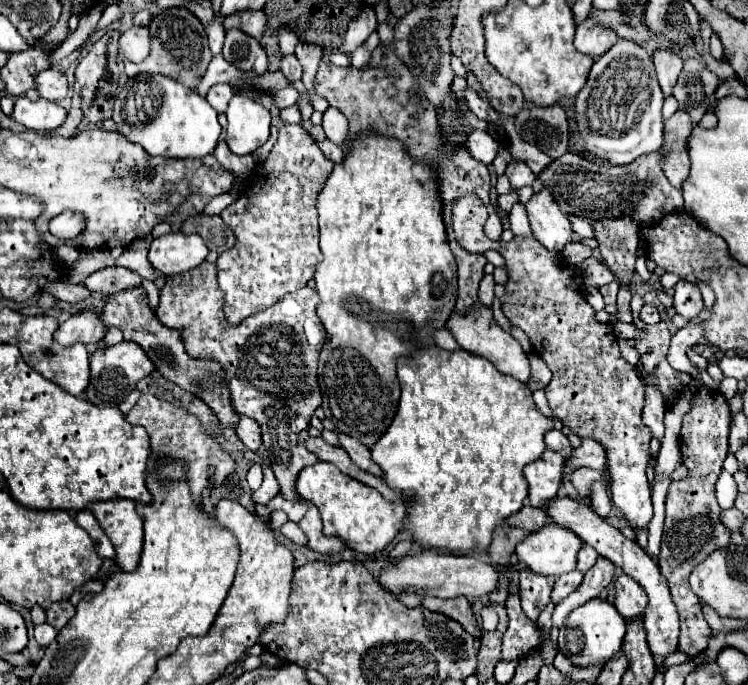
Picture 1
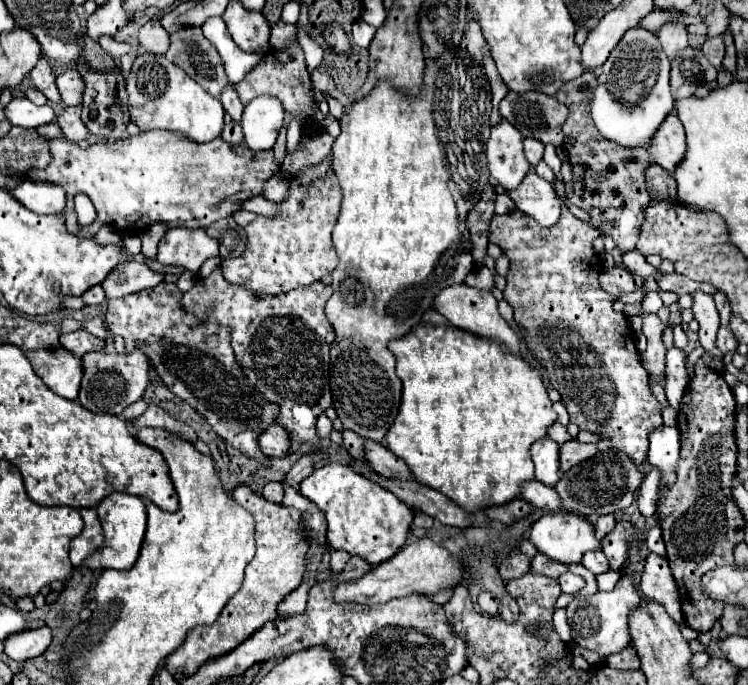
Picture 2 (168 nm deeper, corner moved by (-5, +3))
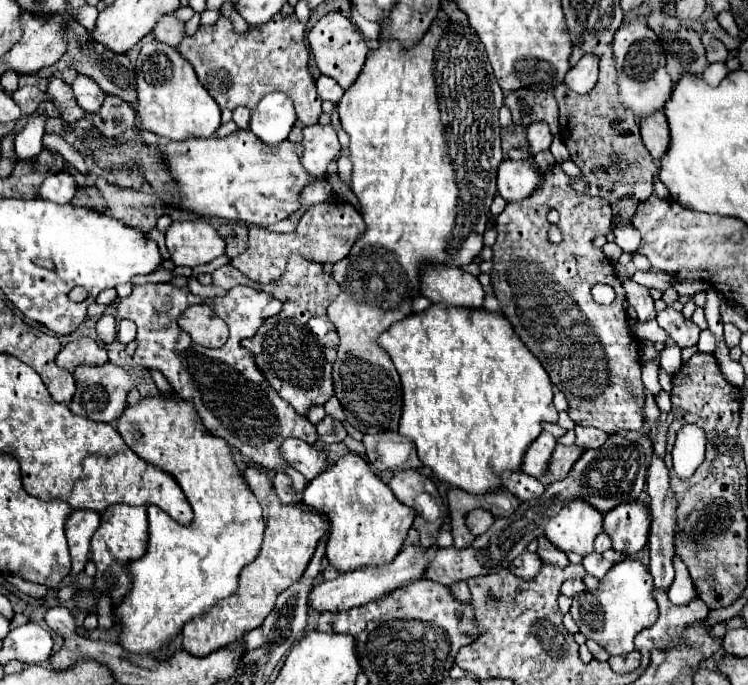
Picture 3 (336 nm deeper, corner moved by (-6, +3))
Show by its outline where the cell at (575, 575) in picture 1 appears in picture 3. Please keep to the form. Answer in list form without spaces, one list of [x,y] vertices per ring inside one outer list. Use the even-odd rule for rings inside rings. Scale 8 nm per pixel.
[[[567,579],[563,585],[561,585],[561,593],[567,595],[567,597],[575,597],[577,593],[583,593],[587,587],[581,579]]]

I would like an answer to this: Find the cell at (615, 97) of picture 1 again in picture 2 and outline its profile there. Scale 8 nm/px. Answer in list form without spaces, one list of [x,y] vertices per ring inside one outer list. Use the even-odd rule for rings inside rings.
[[[642,27],[628,29],[610,53],[608,61],[602,65],[602,73],[598,75],[598,85],[590,103],[592,119],[600,135],[624,149],[650,147],[658,127],[666,115],[674,111],[668,79],[670,61],[666,53],[662,53],[658,37]]]

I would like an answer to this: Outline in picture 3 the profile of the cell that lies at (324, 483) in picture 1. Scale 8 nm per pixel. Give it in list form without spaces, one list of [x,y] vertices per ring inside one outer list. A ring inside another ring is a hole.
[[[349,453],[319,477],[309,481],[303,491],[303,503],[331,521],[327,539],[327,559],[337,571],[353,571],[363,565],[391,563],[401,551],[407,531],[417,515],[415,509],[403,505],[387,483],[357,453]]]

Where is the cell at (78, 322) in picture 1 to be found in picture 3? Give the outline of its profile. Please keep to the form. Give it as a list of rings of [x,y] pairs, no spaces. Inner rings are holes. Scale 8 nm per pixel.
[[[81,337],[69,345],[65,345],[59,355],[57,355],[57,365],[67,371],[73,371],[71,367],[79,367],[79,365],[89,365],[89,367],[97,367],[103,365],[107,361],[107,351],[97,345],[97,341],[89,339],[89,337]]]

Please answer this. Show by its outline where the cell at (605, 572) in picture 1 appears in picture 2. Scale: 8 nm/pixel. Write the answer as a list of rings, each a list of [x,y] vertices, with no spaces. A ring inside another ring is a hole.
[[[618,521],[616,527],[614,527],[614,531],[608,533],[602,539],[602,551],[608,557],[610,569],[618,571],[624,565],[632,539],[636,539],[636,535],[634,535],[630,523],[622,523],[622,521]]]

